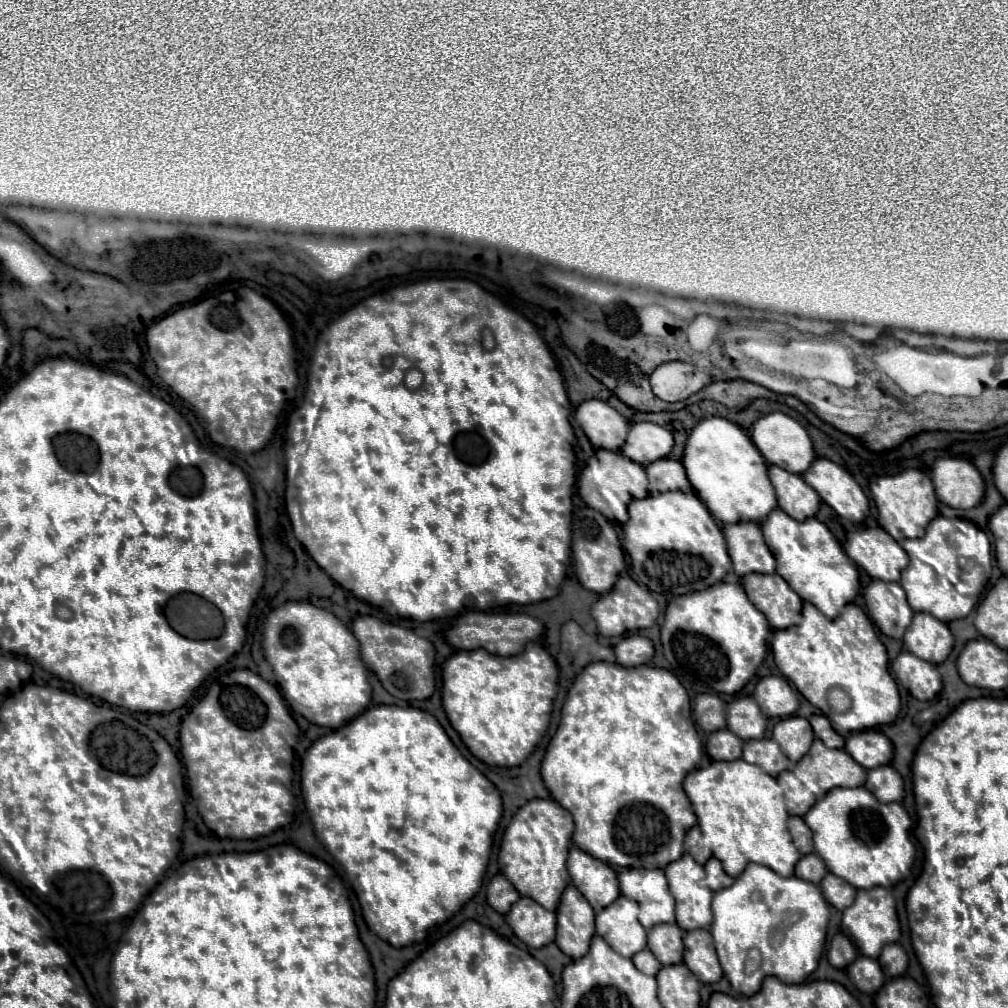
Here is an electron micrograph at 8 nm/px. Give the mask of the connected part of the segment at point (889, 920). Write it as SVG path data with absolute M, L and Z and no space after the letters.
M875 886L871 890L857 890L855 902L847 910L843 910L843 932L855 942L861 954L877 958L885 944L899 940L899 920L893 894L883 886Z

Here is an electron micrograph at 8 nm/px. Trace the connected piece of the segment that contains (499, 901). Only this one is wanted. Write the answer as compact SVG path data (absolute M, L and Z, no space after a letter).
M503 874L493 876L493 880L487 886L487 902L499 914L507 914L511 904L517 902L519 898L521 898L519 892L511 886L511 882L507 882L507 878Z

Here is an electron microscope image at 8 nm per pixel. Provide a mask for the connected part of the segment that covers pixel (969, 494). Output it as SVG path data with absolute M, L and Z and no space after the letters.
M937 458L931 478L937 498L951 508L975 508L985 494L979 470L963 458Z

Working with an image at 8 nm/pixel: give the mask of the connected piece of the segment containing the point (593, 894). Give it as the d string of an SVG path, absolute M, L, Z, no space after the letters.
M573 846L569 850L567 868L573 884L587 902L591 902L595 912L603 910L603 906L609 906L619 896L617 874L595 856Z

